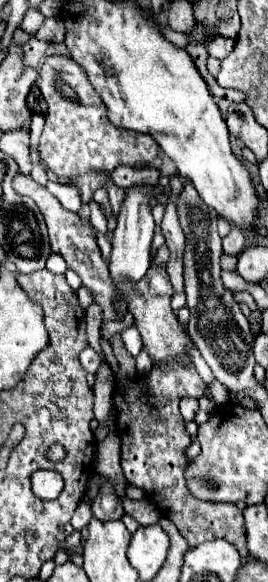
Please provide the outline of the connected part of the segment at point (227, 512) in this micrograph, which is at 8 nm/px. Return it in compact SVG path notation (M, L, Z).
M179 362L173 366L155 366L145 380L131 380L131 384L115 396L117 434L123 440L121 468L127 484L151 492L161 513L175 522L191 546L223 538L231 542L243 558L247 558L249 550L241 510L235 504L199 500L189 492L185 482L185 470L191 464L185 450L189 448L191 438L183 430L185 420L179 412L179 400L183 396L203 396L203 392L205 384L197 370Z

